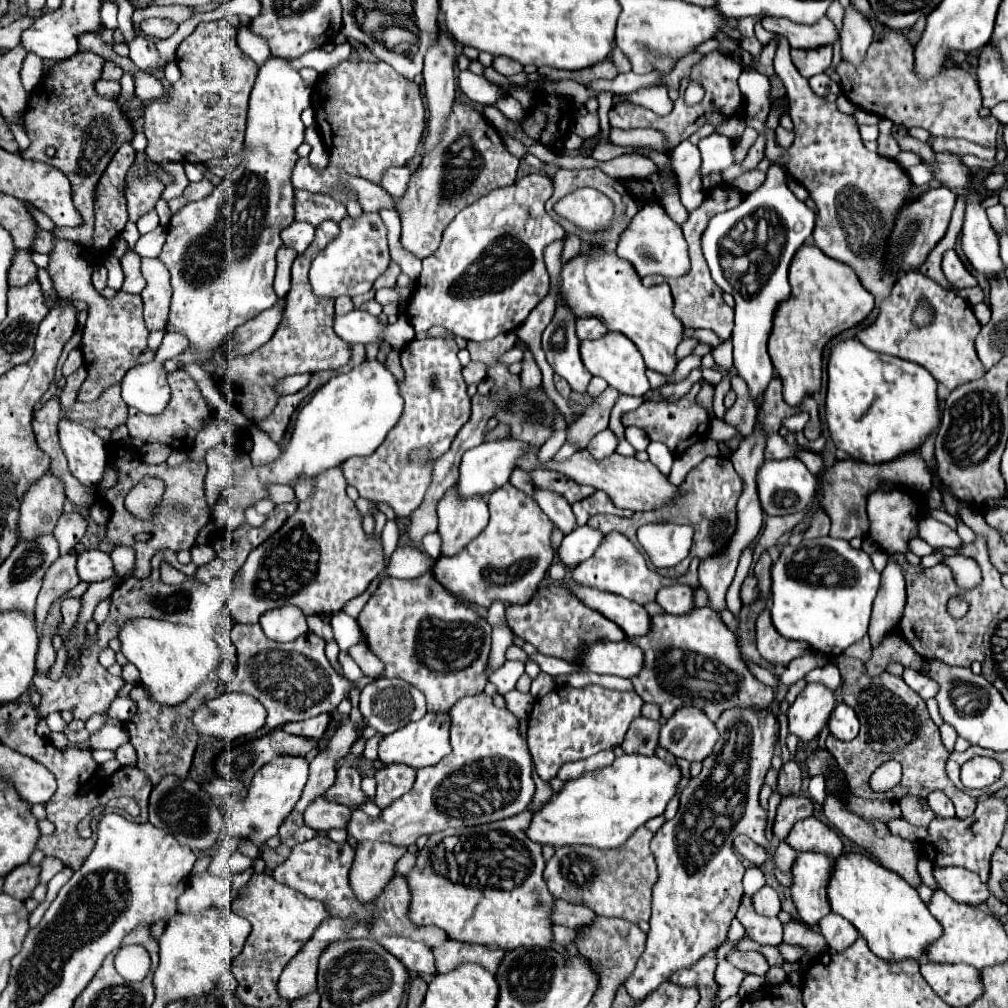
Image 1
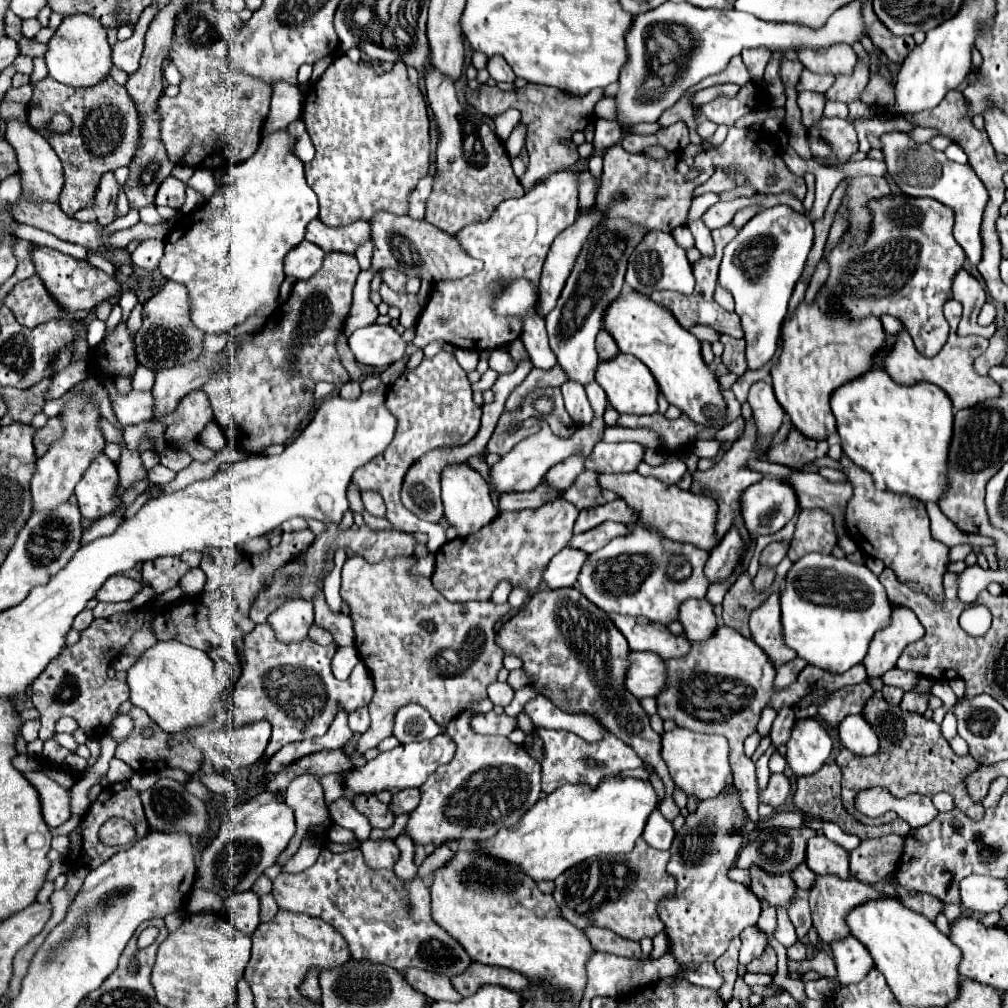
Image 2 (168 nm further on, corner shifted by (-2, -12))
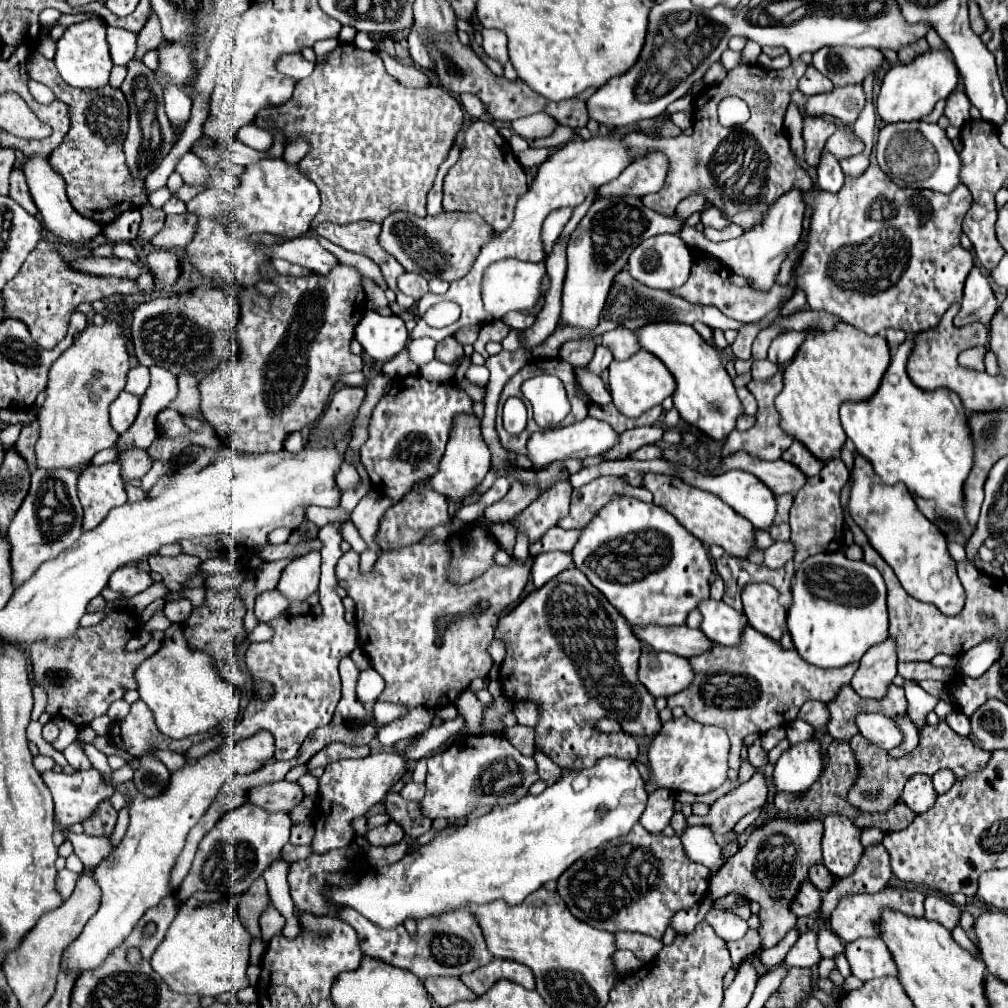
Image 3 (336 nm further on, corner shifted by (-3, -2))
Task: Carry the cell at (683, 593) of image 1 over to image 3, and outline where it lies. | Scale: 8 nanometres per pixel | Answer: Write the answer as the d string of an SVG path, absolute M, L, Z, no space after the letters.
M712 598L704 600L704 604L698 606L704 620L700 630L714 642L722 646L738 646L742 640L742 632L746 628L746 616L744 612L734 610L732 606L724 602L716 602Z

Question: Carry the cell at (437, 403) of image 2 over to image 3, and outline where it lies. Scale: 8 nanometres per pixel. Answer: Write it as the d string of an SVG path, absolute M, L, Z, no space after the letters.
M406 376L392 382L390 392L372 412L368 440L360 448L366 472L374 482L372 486L398 502L404 490L434 476L444 456L452 418L462 410L472 410L472 400L458 384L428 382L422 376Z

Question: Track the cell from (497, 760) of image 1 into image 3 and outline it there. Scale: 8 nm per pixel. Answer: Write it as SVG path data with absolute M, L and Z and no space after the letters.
M460 736L446 752L432 756L428 760L428 776L426 776L426 796L422 800L424 816L436 818L466 818L474 808L492 804L506 806L528 794L528 788L538 780L536 762L530 756L522 756L504 736Z

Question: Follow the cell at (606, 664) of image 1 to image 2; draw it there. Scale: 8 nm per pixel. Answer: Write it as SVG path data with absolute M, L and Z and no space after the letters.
M631 652L629 668L625 674L625 688L635 698L657 696L663 688L665 666L657 654L651 652Z

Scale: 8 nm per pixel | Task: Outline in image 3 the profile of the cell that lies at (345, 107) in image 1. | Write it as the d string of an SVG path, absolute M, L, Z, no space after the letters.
M338 44L324 62L316 62L314 72L306 80L296 82L296 90L286 104L262 108L256 114L254 124L268 132L280 130L284 144L288 144L292 136L302 136L310 142L310 150L298 166L320 190L320 212L310 226L316 230L322 222L352 224L358 220L372 220L382 224L386 216L398 210L426 216L426 194L464 124L464 112L440 86L422 90L402 86L384 70L382 58L376 52L358 50L354 44Z

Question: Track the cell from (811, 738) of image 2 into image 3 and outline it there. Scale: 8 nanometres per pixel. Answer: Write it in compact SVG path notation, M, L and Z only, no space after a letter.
M814 740L802 742L786 750L774 764L772 782L776 792L802 794L822 772L822 752Z

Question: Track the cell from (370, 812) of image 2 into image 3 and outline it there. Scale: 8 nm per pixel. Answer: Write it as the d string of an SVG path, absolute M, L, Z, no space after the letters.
M394 792L386 796L386 812L394 822L398 822L404 828L410 840L416 840L432 828L432 820L422 814L420 802L408 802Z

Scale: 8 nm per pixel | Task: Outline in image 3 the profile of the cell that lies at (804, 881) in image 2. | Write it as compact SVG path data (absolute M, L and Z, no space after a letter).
M818 864L818 866L814 866L812 872L810 872L810 882L812 882L820 892L826 892L826 890L830 890L830 888L834 886L836 878L834 878L834 874L832 874L824 864Z

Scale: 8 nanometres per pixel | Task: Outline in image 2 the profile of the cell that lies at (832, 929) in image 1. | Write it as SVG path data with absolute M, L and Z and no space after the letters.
M845 936L837 942L831 942L831 952L841 984L859 982L865 978L867 970L873 968L867 948L863 948L855 936Z

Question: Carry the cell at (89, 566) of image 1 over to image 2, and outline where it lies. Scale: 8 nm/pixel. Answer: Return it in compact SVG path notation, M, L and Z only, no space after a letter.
M115 574L113 578L107 578L107 582L99 588L97 592L97 600L103 602L125 602L129 600L135 592L139 592L141 584L133 578L127 578L123 574Z

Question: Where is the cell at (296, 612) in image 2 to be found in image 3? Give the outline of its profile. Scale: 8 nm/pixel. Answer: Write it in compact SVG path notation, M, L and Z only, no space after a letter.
M308 552L306 556L292 560L280 576L278 590L290 602L292 614L308 614L310 606L304 602L310 594L318 590L320 578L320 552Z

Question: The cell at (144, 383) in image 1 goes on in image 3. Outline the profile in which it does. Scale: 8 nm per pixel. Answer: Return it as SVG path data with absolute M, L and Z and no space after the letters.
M120 392L120 396L112 402L112 408L110 408L110 426L122 434L126 432L136 414L138 414L138 408L140 408L140 396L132 396L128 392Z

